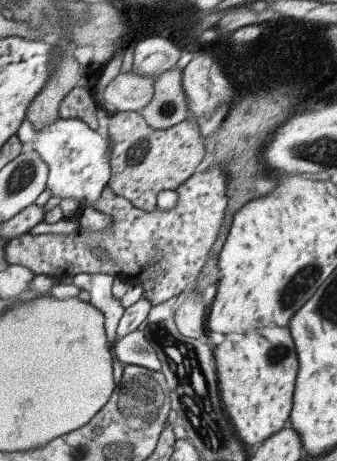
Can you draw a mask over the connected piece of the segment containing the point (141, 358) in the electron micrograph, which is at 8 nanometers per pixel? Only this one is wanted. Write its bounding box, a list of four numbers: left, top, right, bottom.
[112,331,161,371]

